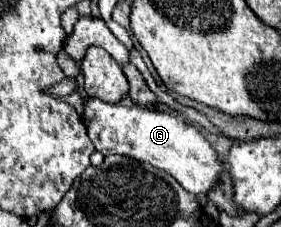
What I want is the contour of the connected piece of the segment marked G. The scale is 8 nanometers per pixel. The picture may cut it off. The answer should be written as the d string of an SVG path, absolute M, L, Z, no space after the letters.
M89 97L85 101L83 123L87 127L89 139L99 153L145 161L161 171L167 171L179 181L185 191L193 195L207 193L213 185L217 185L219 173L225 169L223 161L211 149L209 141L193 125L187 125L187 121L177 119L169 113L155 111L151 107L109 105Z

